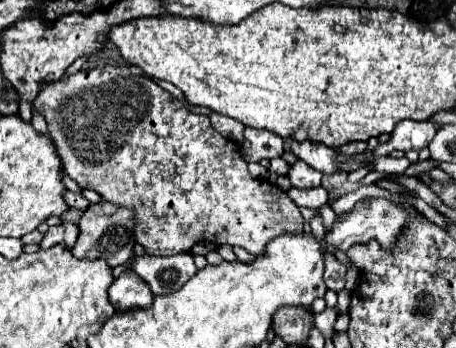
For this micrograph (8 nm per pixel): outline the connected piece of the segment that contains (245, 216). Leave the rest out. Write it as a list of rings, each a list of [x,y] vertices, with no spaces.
[[[103,66],[103,68],[91,68],[91,70],[81,70],[77,74],[63,74],[63,78],[43,86],[39,94],[33,100],[33,110],[39,112],[45,122],[47,122],[47,134],[51,136],[57,154],[63,162],[63,168],[71,180],[75,180],[81,188],[95,190],[103,200],[115,202],[117,206],[125,208],[135,208],[135,240],[145,248],[147,254],[151,256],[175,256],[175,254],[185,254],[191,250],[193,244],[197,242],[213,242],[217,246],[229,244],[229,246],[239,246],[245,248],[253,256],[263,256],[265,254],[265,244],[277,238],[279,234],[301,234],[303,232],[303,216],[299,206],[289,198],[287,192],[283,192],[279,186],[273,186],[267,180],[257,180],[251,178],[247,170],[247,162],[241,158],[241,150],[235,142],[229,138],[221,136],[217,130],[213,130],[209,116],[193,114],[189,112],[173,94],[165,92],[159,88],[151,78],[143,74],[131,74],[127,68],[121,66]]]

